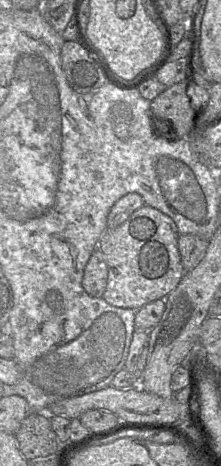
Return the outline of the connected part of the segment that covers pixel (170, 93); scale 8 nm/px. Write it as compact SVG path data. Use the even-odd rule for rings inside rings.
M184 81L167 87L150 104L150 118L159 137L175 139L188 138L198 127L203 107L194 110L187 95L187 86L193 81ZM176 131L176 135L163 135L164 132Z

